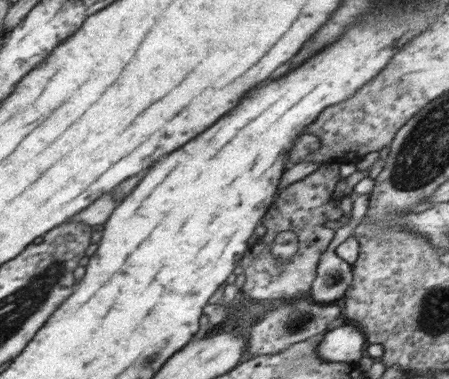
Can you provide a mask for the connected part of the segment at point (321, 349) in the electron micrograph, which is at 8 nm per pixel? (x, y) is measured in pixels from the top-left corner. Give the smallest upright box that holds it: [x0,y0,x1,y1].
[316,324,363,363]

